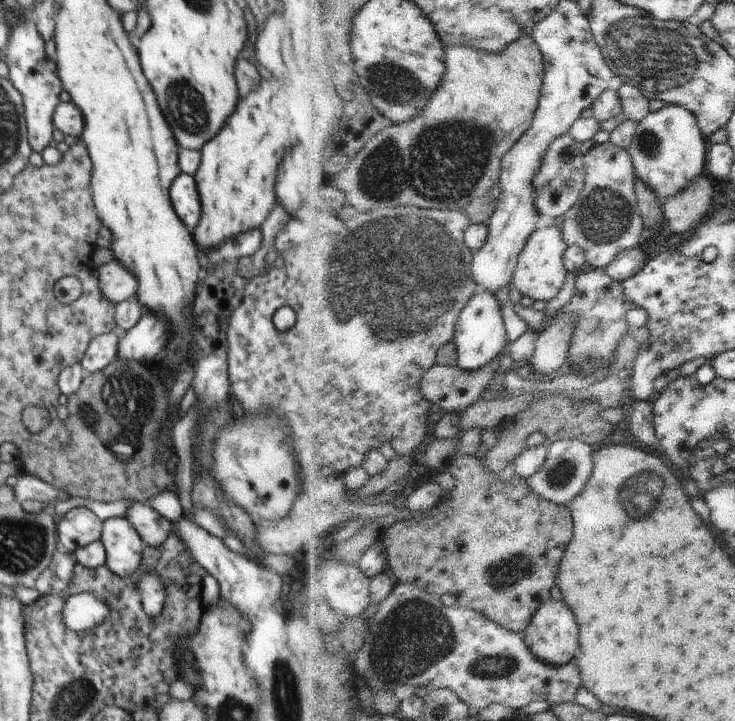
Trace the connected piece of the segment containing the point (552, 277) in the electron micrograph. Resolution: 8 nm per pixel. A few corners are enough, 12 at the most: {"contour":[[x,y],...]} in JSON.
{"contour":[[560,226],[538,229],[512,286],[550,303],[569,280]]}

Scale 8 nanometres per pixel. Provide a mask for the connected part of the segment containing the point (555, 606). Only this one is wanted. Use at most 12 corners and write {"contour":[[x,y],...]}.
{"contour":[[566,601],[547,602],[524,634],[539,659],[576,661],[580,624]]}

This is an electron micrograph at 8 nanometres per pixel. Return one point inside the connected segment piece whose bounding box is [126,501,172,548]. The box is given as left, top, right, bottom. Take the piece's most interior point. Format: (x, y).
(154, 529)

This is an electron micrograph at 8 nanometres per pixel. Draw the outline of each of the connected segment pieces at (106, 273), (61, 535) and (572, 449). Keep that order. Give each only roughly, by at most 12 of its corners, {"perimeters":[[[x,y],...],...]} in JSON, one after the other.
{"perimeters":[[[114,258],[98,270],[99,289],[117,305],[136,294],[136,278]],[[74,507],[57,523],[58,545],[73,553],[101,538],[103,521]],[[580,439],[550,445],[530,478],[543,497],[571,505],[595,473],[597,447]]]}

